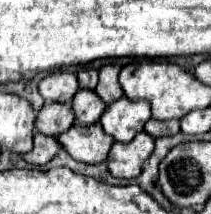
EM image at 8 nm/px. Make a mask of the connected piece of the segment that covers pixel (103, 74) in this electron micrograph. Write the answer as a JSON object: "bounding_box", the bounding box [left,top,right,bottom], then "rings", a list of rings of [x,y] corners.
{"bounding_box":[96,64,124,104],"rings":[[[106,64],[100,70],[100,82],[96,86],[96,94],[102,98],[104,104],[112,104],[114,100],[118,100],[124,94],[118,84],[118,74],[120,74],[118,64]]]}

